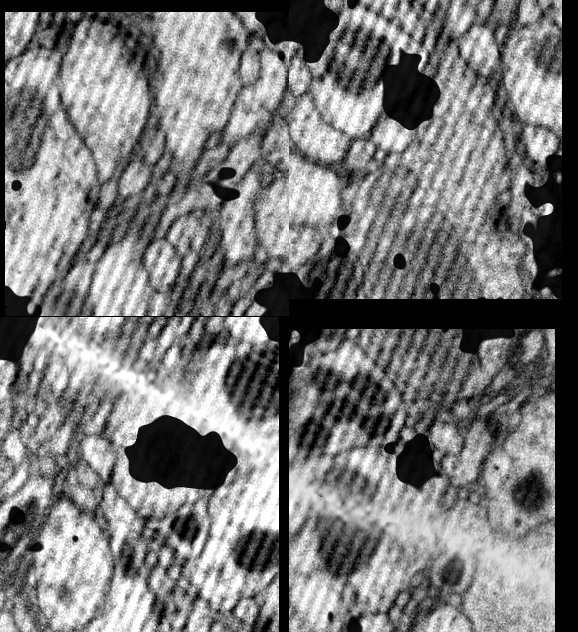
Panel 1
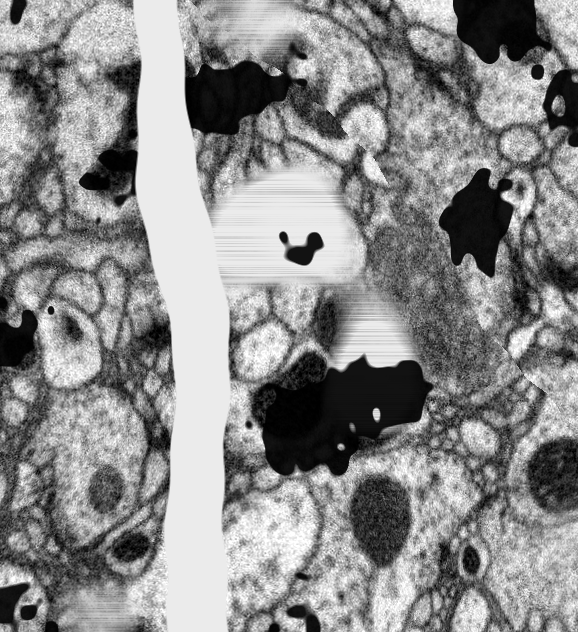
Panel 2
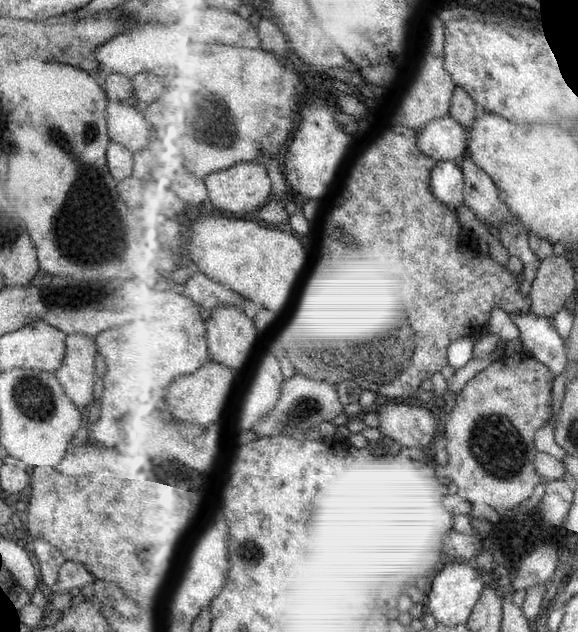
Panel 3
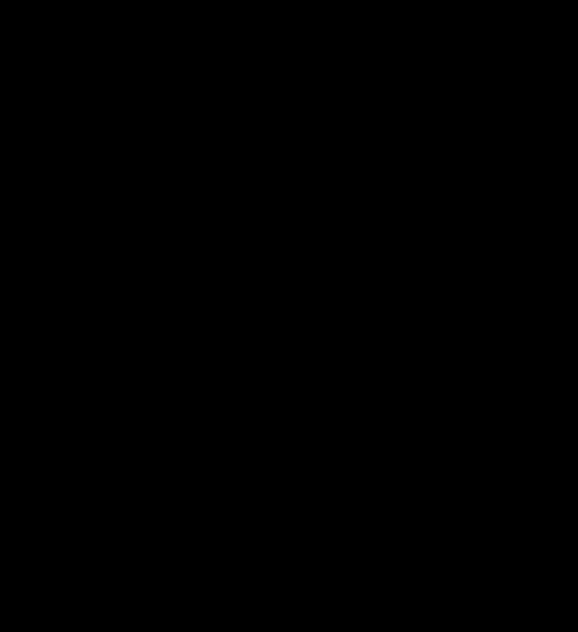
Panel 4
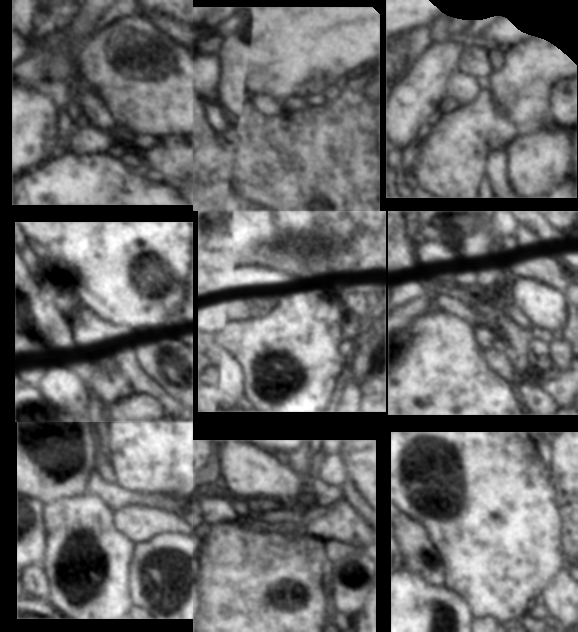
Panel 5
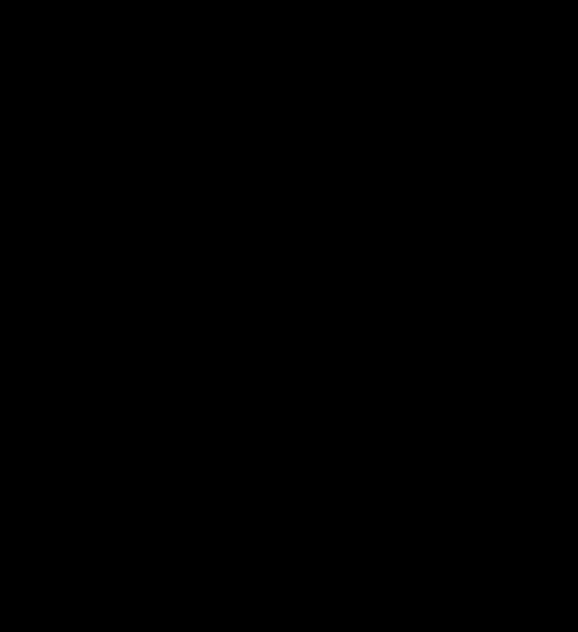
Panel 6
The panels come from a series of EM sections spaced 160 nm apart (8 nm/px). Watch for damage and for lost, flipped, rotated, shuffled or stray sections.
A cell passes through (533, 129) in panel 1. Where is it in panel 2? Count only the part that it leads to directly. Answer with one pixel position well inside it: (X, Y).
(520, 145)

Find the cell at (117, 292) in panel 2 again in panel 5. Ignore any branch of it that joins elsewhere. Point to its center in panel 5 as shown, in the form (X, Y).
(137, 523)

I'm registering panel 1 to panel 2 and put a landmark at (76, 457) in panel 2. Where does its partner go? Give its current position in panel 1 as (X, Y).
(118, 421)

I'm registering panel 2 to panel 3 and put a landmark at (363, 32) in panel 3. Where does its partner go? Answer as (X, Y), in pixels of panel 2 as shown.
(414, 0)

